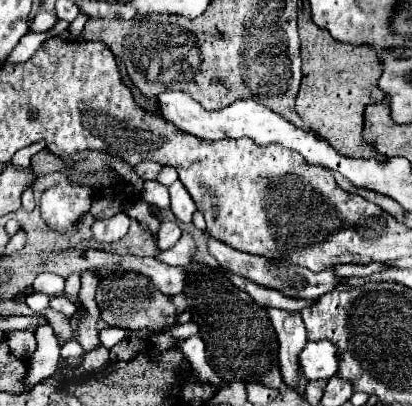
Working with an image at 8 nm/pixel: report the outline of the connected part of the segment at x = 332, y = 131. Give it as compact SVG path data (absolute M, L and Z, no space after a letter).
M327 42L325 52L321 52L321 50L313 50L309 44L303 44L301 58L303 58L303 66L301 66L303 80L301 80L301 86L297 92L297 106L295 108L297 108L299 116L303 118L303 122L309 126L309 130L313 130L319 138L327 140L333 148L337 148L337 152L341 156L381 160L383 156L373 152L373 148L361 140L363 108L367 104L383 100L383 92L377 88L377 78L381 76L381 62L379 62L377 50L367 44L355 46L355 44L343 44L343 42L337 42L337 48L329 48L329 42Z

